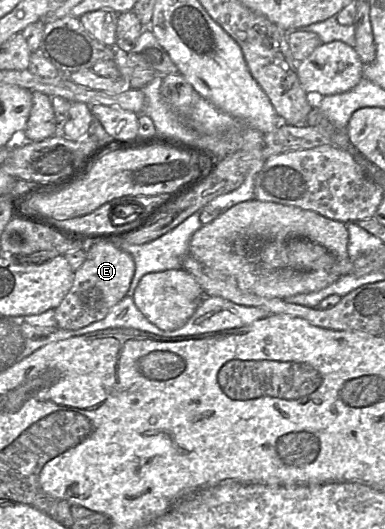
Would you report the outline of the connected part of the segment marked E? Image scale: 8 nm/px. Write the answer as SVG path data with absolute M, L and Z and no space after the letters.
M96 239L86 253L86 260L74 273L71 289L55 309L56 321L65 330L78 330L104 319L127 295L135 273L132 255L107 239Z

